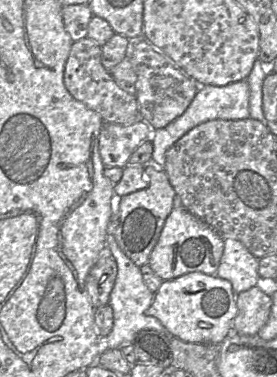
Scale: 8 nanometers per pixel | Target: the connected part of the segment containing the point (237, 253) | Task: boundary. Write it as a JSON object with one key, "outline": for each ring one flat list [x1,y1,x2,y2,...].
{"outline":[[224,238,224,249,216,275,228,280,233,291,238,294,259,282,258,261,240,241]]}

